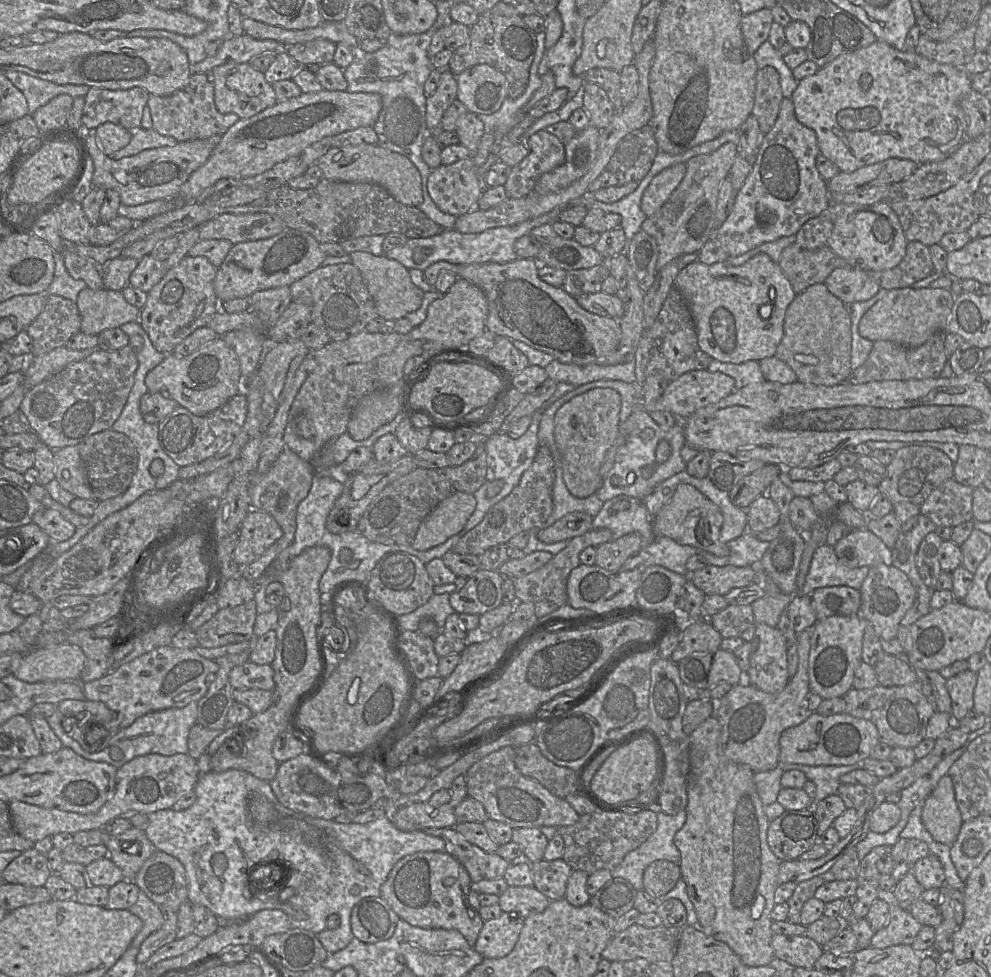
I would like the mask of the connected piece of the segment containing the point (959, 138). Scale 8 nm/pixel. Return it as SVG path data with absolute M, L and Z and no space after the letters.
M875 42L866 48L840 55L831 63L820 68L812 76L798 82L798 86L791 96L797 120L812 129L817 136L820 154L832 161L843 172L853 172L858 168L874 164L888 158L909 159L917 164L942 161L951 155L962 143L968 141L966 137L966 115L959 103L972 91L972 75L964 67L951 64L941 64L914 52L913 50L899 51L884 42Z

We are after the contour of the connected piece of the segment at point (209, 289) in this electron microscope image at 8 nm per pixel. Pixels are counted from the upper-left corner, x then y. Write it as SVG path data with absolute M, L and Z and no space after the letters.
M186 256L147 293L139 323L159 352L173 353L174 348L197 328L207 326L219 310L214 290L216 273L217 267L207 258Z

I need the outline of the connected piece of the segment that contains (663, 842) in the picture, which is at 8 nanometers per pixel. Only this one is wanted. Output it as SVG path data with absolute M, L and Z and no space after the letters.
M686 811L669 815L657 813L656 831L638 848L629 852L612 871L612 877L624 878L637 890L644 889L643 875L645 869L654 861L667 860L680 863L681 854L674 843L675 834L686 821Z

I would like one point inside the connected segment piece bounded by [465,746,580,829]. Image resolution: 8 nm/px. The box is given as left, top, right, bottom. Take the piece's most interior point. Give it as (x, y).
(508, 796)

